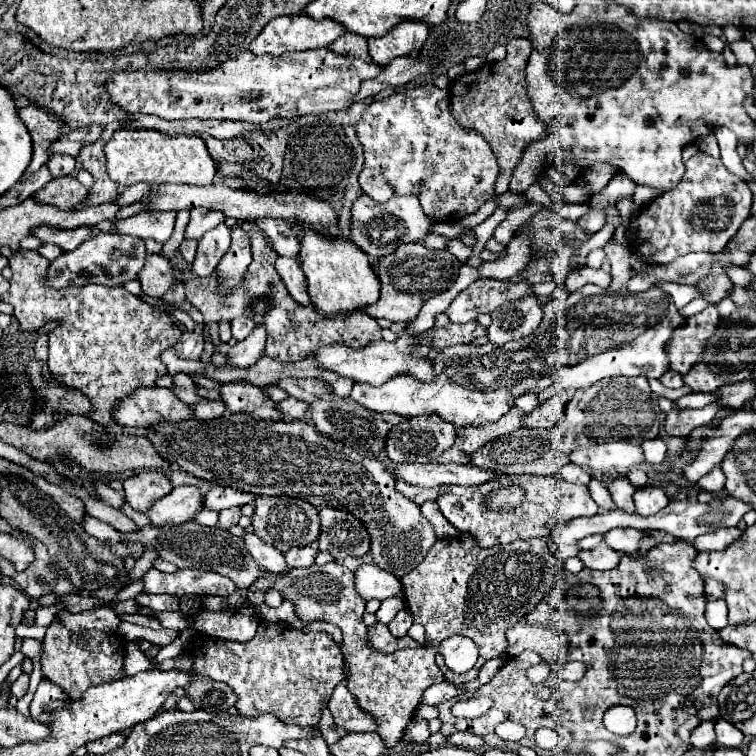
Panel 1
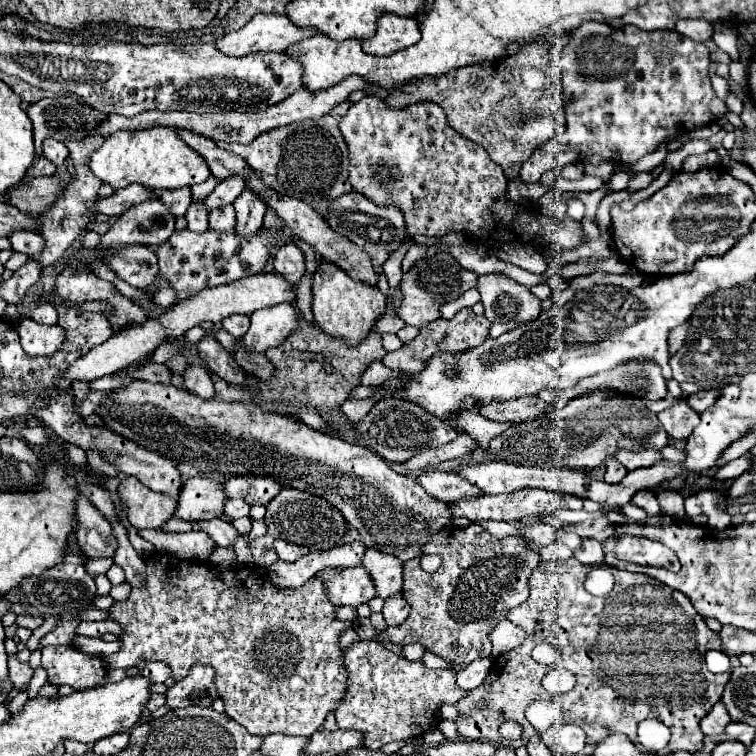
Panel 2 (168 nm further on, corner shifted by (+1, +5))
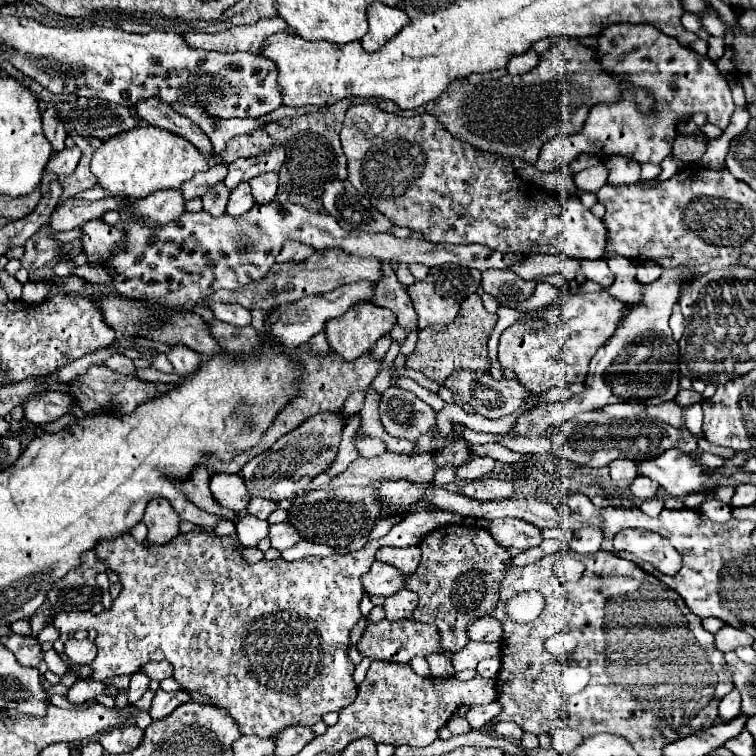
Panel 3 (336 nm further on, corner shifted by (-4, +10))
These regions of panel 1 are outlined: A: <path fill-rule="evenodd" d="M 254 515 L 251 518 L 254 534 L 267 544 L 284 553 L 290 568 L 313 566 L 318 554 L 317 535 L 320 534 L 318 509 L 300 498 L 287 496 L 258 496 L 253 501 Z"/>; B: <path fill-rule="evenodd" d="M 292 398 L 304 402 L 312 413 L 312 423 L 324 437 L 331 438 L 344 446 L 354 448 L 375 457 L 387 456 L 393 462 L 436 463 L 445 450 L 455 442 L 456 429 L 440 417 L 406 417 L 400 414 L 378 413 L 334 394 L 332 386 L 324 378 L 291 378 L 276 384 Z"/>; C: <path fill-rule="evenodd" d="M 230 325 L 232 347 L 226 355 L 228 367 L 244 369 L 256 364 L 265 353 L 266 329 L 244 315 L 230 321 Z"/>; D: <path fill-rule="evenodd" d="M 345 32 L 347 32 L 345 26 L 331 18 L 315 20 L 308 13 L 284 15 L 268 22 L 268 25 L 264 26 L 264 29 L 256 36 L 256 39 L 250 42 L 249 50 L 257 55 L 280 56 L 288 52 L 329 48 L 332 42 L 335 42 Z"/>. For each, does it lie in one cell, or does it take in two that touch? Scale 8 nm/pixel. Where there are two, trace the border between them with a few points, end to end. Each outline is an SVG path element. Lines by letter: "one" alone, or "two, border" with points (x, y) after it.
A: two, border (316, 543), (293, 546), (284, 553)
B: two, border (409, 417), (407, 421), (397, 425), (387, 435), (384, 443), (385, 454)
C: two, border (256, 324), (255, 328), (245, 338), (232, 342)
D: one

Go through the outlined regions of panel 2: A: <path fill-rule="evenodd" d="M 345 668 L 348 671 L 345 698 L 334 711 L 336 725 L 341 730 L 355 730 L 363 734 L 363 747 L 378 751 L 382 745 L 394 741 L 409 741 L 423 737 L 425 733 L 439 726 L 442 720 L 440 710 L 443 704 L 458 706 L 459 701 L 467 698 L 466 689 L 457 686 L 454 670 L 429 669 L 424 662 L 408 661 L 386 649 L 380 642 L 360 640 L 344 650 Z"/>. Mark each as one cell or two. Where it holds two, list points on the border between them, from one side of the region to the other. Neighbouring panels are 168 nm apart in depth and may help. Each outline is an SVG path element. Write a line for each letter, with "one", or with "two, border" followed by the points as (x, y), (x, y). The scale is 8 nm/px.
A: one

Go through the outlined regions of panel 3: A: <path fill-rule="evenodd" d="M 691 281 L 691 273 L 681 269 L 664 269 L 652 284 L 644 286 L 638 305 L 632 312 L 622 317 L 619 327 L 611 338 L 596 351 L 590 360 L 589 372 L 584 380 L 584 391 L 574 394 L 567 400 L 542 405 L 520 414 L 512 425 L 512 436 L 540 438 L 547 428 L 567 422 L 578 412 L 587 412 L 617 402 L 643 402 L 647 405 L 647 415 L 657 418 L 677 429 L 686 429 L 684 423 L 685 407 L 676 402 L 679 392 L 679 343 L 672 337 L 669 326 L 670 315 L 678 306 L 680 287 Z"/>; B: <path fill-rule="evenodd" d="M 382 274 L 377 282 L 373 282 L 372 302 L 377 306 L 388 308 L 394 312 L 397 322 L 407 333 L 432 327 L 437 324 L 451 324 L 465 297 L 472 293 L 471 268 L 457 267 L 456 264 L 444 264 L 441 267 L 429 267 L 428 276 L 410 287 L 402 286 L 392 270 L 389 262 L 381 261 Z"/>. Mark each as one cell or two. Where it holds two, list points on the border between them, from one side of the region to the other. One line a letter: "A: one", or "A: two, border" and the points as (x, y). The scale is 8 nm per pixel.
A: two, border (675, 399), (659, 404), (647, 405)
B: two, border (407, 287), (406, 290), (416, 314), (418, 328)

